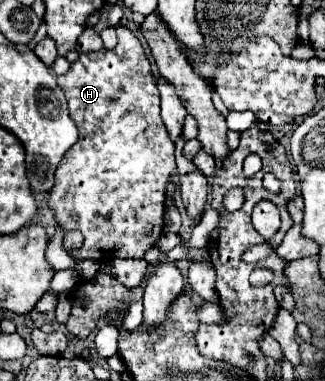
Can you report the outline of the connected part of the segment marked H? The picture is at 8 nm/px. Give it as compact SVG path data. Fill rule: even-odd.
M116 26L116 34L116 48L80 54L70 70L58 76L58 86L64 90L70 118L76 122L80 138L58 164L54 186L48 192L48 206L58 226L64 232L80 230L84 236L76 258L94 258L100 262L110 258L144 258L144 252L158 244L164 232L166 184L170 172L176 168L174 142L160 116L160 94L150 60L130 28Z

